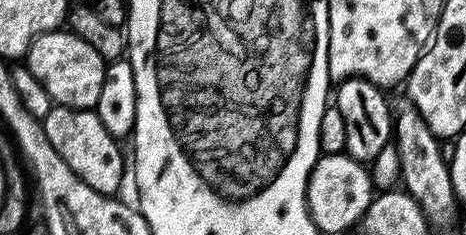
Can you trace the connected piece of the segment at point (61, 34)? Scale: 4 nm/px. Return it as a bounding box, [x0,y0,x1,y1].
[26,29,106,111]

